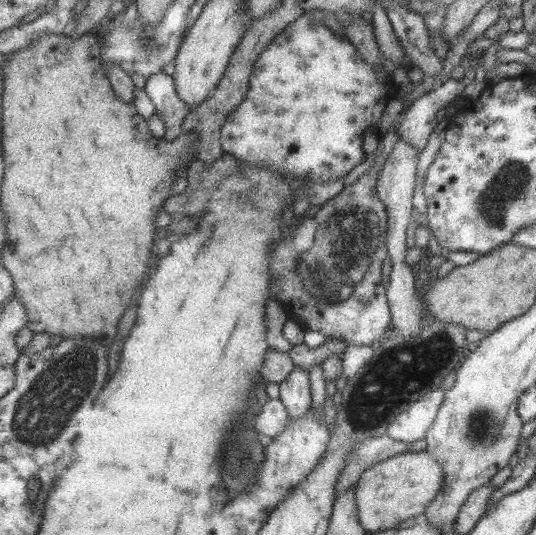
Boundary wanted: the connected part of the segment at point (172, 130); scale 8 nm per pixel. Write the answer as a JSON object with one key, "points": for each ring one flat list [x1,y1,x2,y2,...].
{"points":[[165,72,150,75,143,86,146,95,155,107,155,114,165,125,164,140,172,141,182,134,180,124,188,114,190,107,178,98,174,90,174,82,171,75]]}

